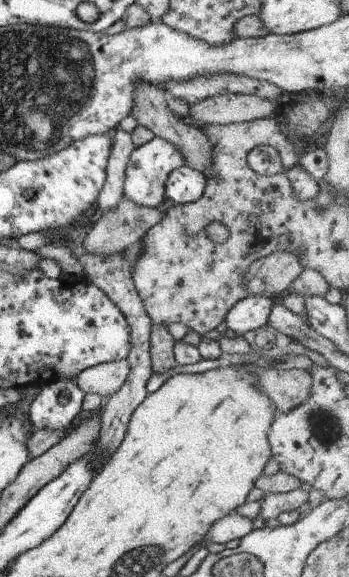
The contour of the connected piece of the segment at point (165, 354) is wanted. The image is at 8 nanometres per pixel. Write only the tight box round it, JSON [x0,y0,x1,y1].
[151,324,178,374]

